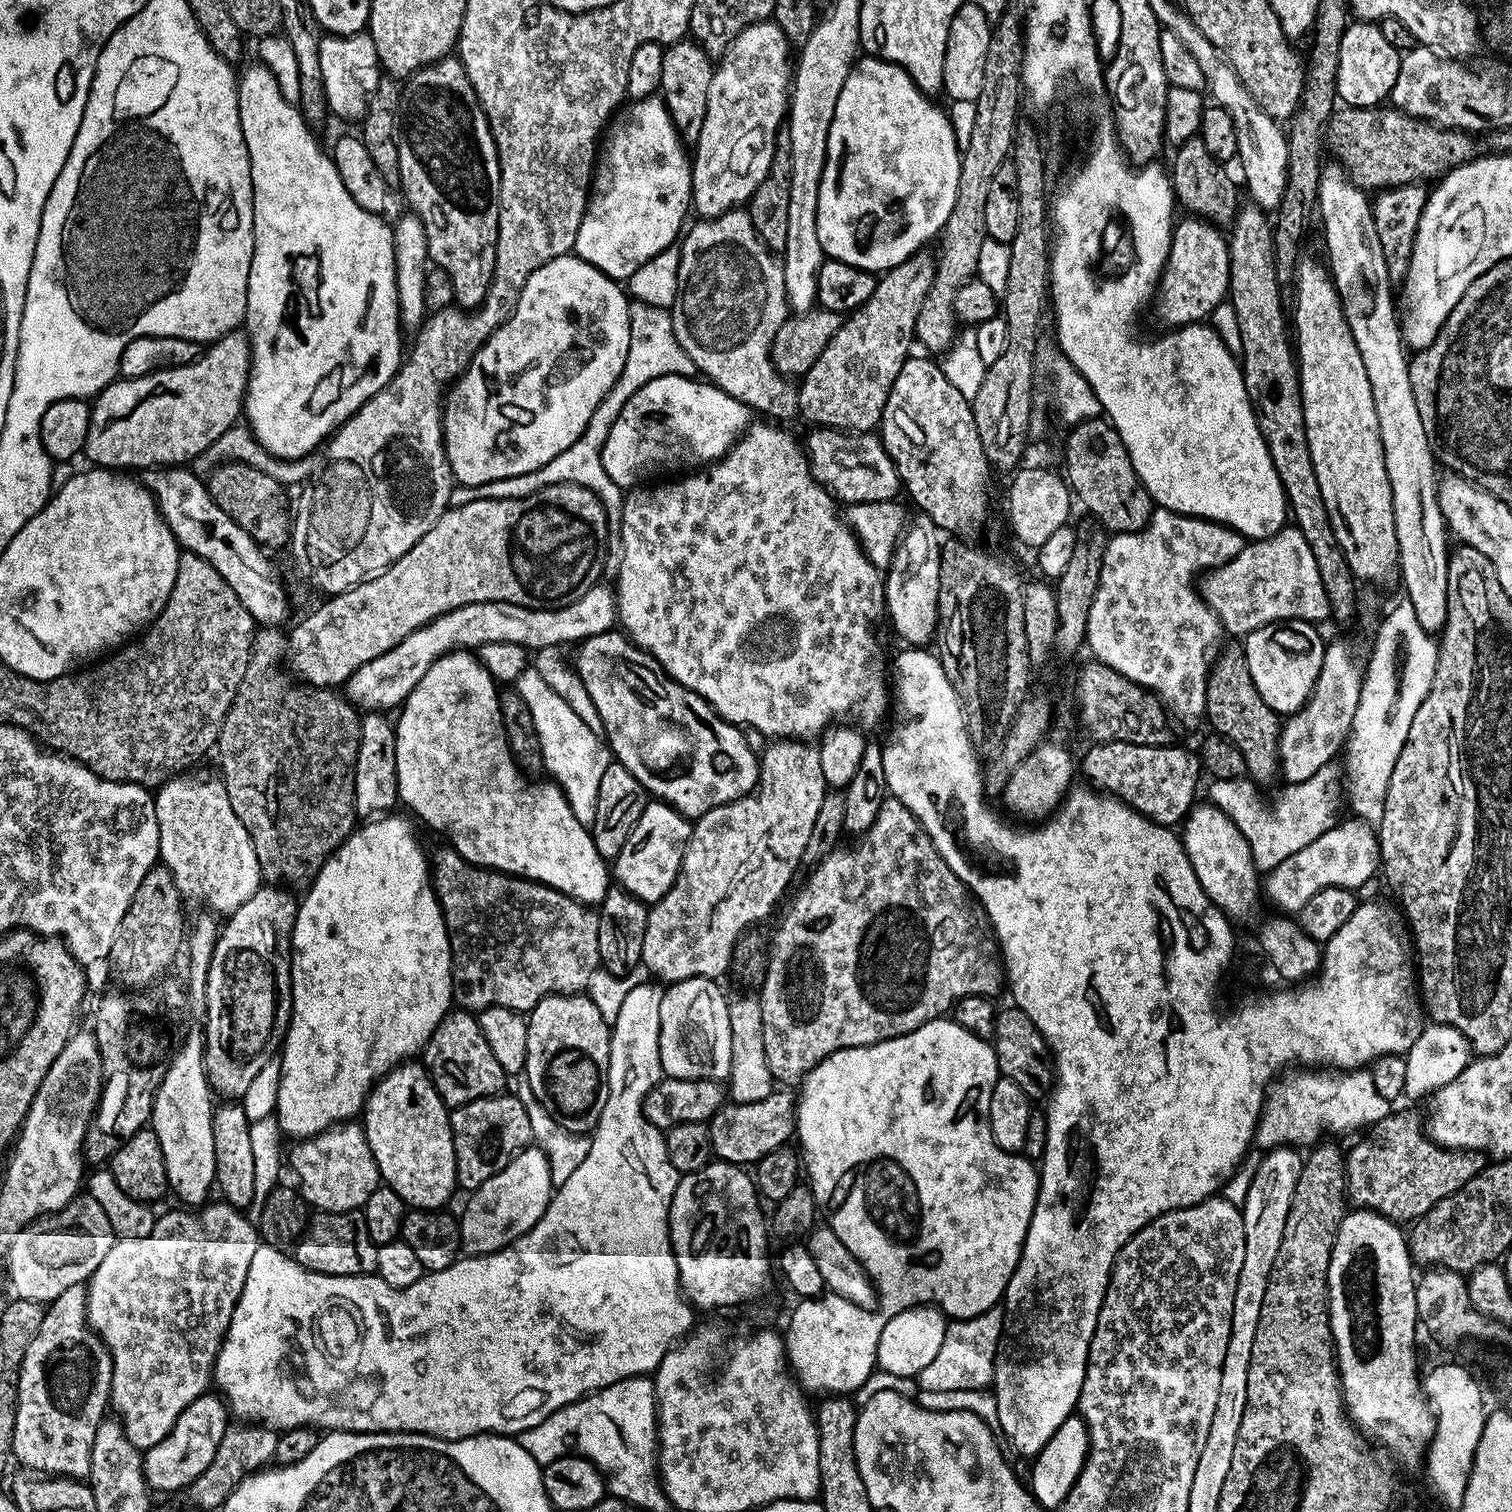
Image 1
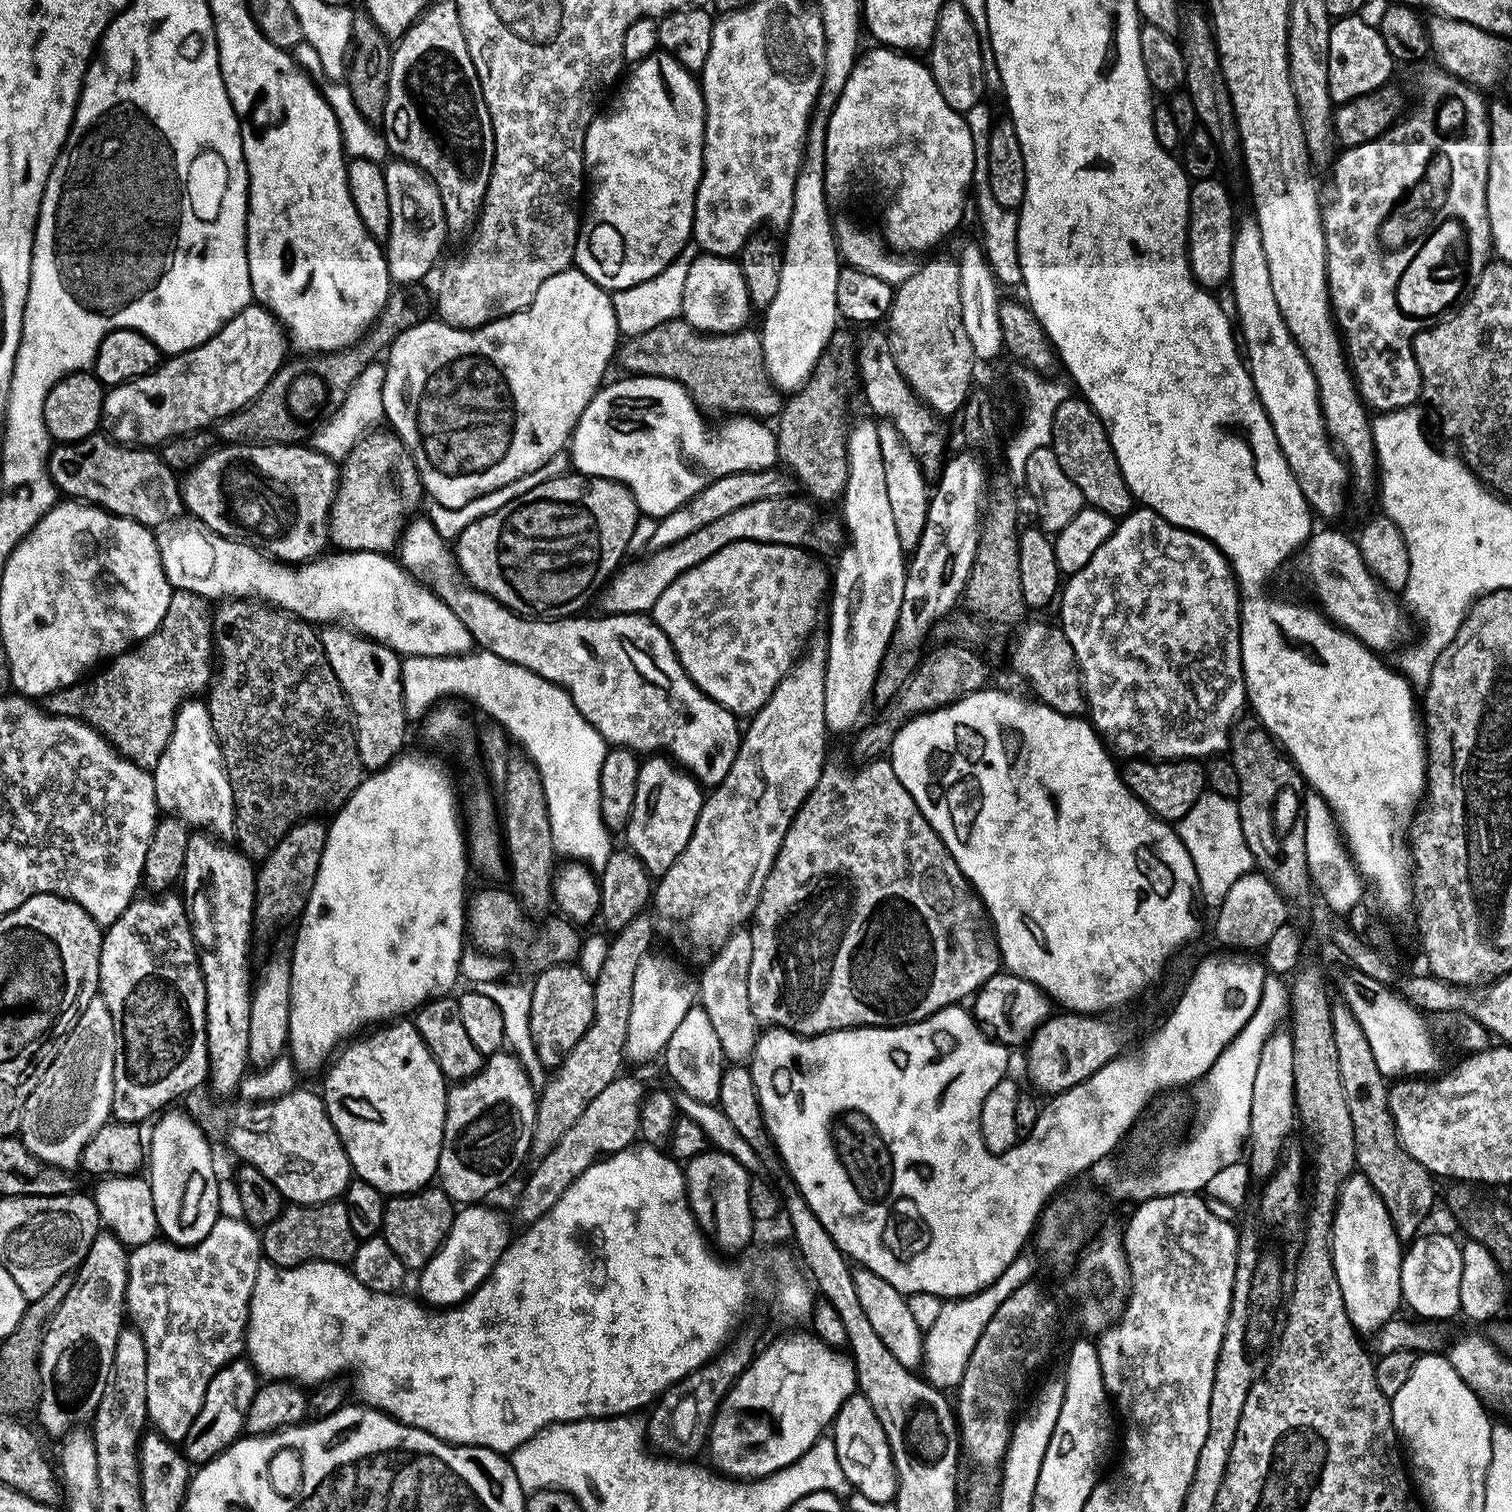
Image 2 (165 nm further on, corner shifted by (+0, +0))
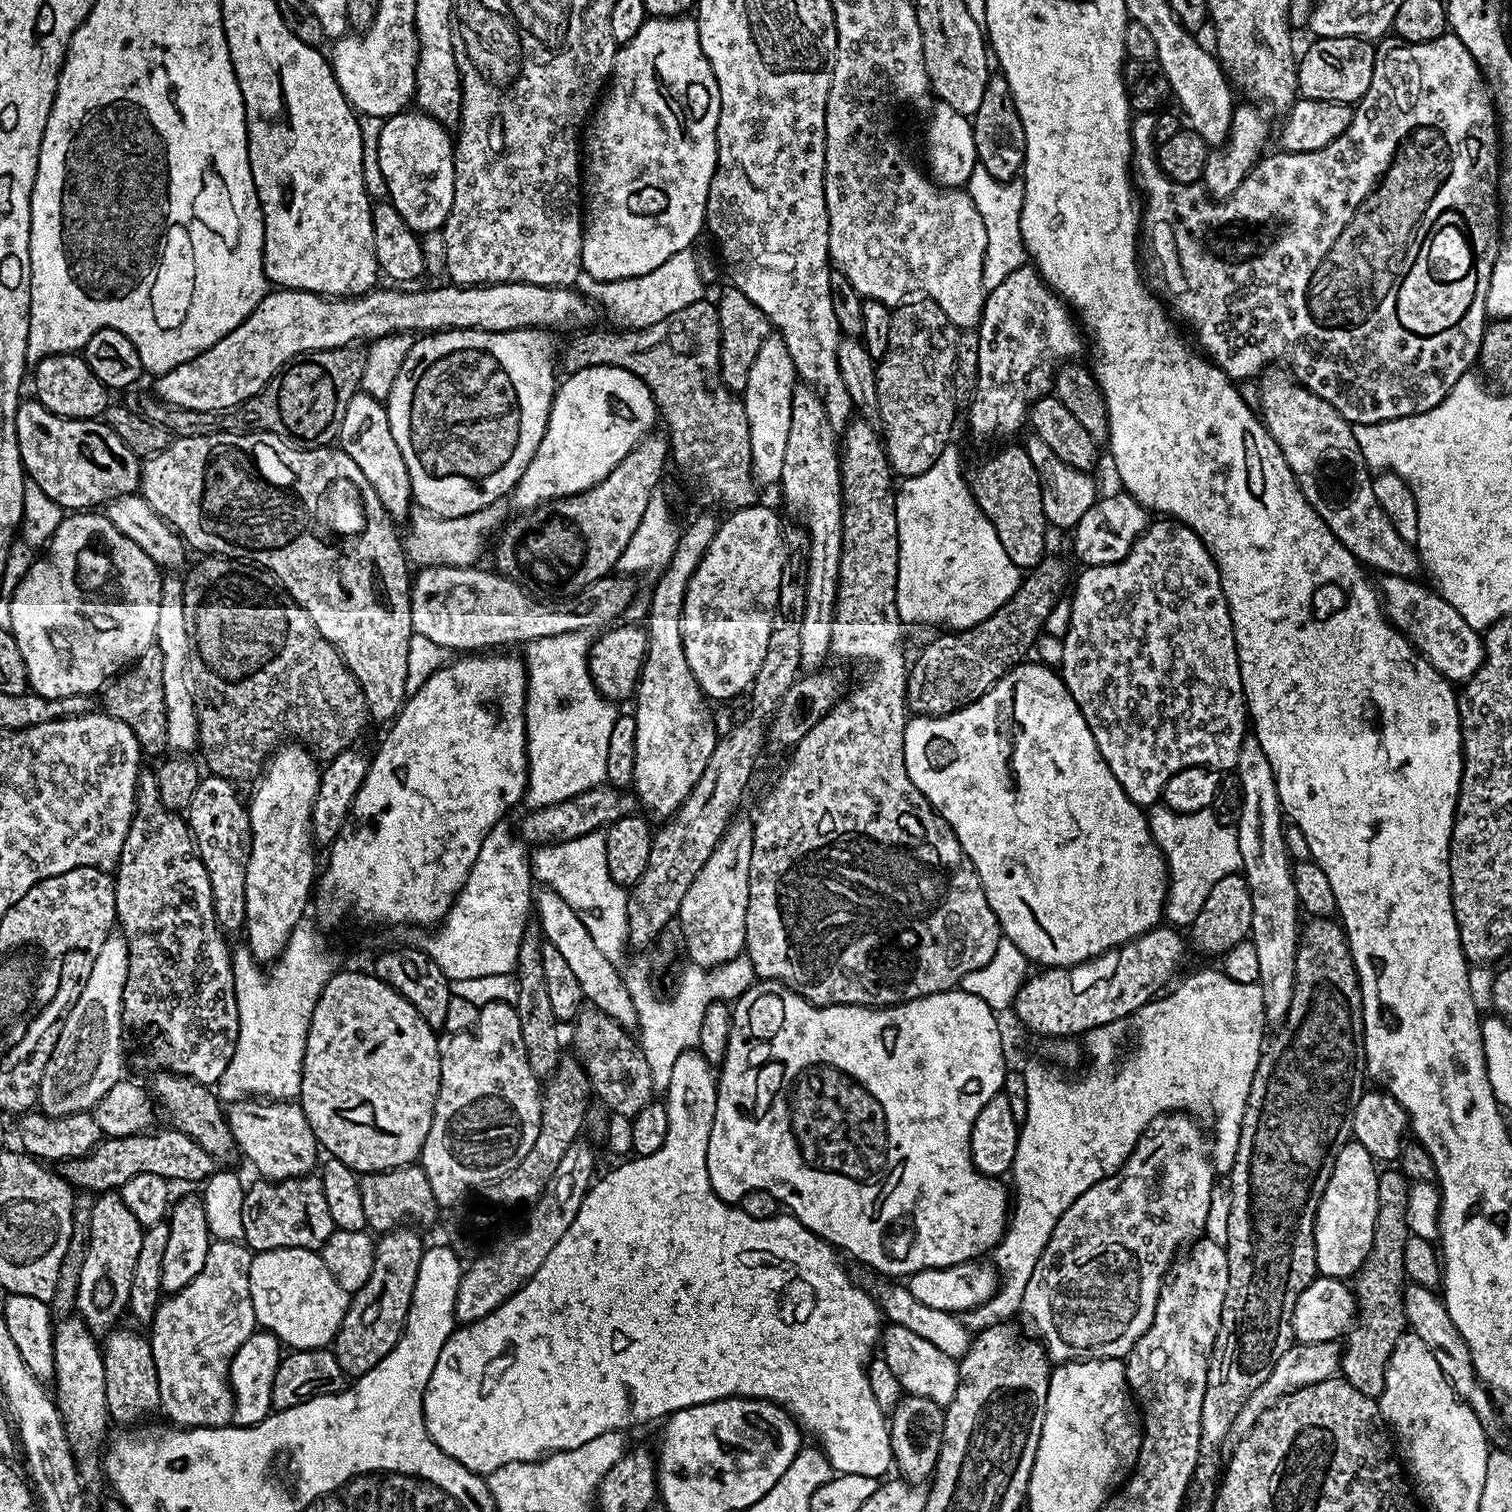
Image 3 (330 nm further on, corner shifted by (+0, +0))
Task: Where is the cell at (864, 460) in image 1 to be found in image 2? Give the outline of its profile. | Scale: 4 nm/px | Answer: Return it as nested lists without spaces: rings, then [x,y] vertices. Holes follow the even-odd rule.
[[[767,468],[761,472],[726,474],[714,483],[706,485],[694,499],[686,501],[681,508],[671,512],[669,516],[659,517],[654,538],[650,538],[648,548],[652,550],[668,548],[682,538],[694,534],[696,530],[702,530],[710,522],[722,518],[722,514],[730,514],[730,510],[738,510],[738,506],[750,506],[750,502],[762,502],[762,498],[789,495],[788,480],[790,481],[789,473],[776,468]]]

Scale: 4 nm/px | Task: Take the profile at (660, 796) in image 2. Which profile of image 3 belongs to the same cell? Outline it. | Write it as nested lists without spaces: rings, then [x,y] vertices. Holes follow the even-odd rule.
[[[700,516],[688,529],[685,527],[681,531],[680,541],[676,543],[676,549],[670,562],[655,577],[657,580],[656,585],[652,588],[652,601],[648,604],[648,624],[646,623],[648,649],[644,655],[644,664],[640,668],[640,679],[636,682],[634,693],[636,733],[634,734],[634,778],[632,782],[634,796],[639,807],[641,804],[645,808],[643,811],[649,817],[657,816],[657,821],[660,822],[675,814],[686,802],[690,790],[694,790],[698,778],[702,778],[702,770],[706,770],[706,762],[710,762],[710,754],[718,739],[718,731],[716,732],[711,718],[708,717],[709,701],[701,692],[700,683],[697,682],[690,670],[690,662],[686,662],[686,650],[682,646],[682,626],[680,625],[680,615],[688,583],[694,570],[698,570],[717,527],[718,520],[715,520],[714,517]]]

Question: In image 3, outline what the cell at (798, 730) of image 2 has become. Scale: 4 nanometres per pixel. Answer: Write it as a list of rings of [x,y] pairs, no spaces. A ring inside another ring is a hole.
[[[797,387],[792,394],[790,406],[790,438],[786,438],[786,458],[782,458],[782,474],[778,488],[784,491],[784,504],[804,523],[808,531],[806,543],[806,614],[802,622],[802,662],[801,669],[816,670],[824,659],[829,659],[832,651],[832,617],[836,614],[836,591],[840,577],[842,556],[842,526],[844,525],[844,497],[840,490],[840,458],[838,436],[832,423],[826,418],[826,410],[814,389]]]

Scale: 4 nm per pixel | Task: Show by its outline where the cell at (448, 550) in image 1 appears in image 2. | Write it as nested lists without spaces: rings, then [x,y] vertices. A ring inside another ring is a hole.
[[[572,470],[534,486],[534,490],[526,490],[526,494],[506,502],[506,506],[483,513],[479,518],[473,519],[476,520],[473,524],[468,524],[465,528],[461,527],[459,536],[454,540],[456,561],[462,574],[468,579],[468,583],[490,594],[490,598],[502,602],[502,606],[506,606],[510,611],[517,612],[520,616],[530,616],[533,620],[562,620],[566,616],[583,613],[587,609],[584,607],[595,598],[596,591],[598,596],[613,573],[621,567],[620,559],[628,552],[630,534],[634,534],[635,524],[639,522],[641,515],[639,506],[634,502],[634,494],[626,485],[617,484],[615,480],[607,480],[601,476],[582,476],[579,472]]]

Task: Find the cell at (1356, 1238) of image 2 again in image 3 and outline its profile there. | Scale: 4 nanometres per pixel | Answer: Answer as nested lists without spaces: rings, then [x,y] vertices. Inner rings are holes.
[[[1355,1142],[1344,1144],[1334,1162],[1334,1174],[1330,1174],[1330,1182],[1326,1182],[1326,1190],[1316,1211],[1314,1246],[1319,1275],[1352,1278],[1366,1262],[1374,1242],[1379,1181],[1377,1161],[1372,1159],[1366,1146]]]

